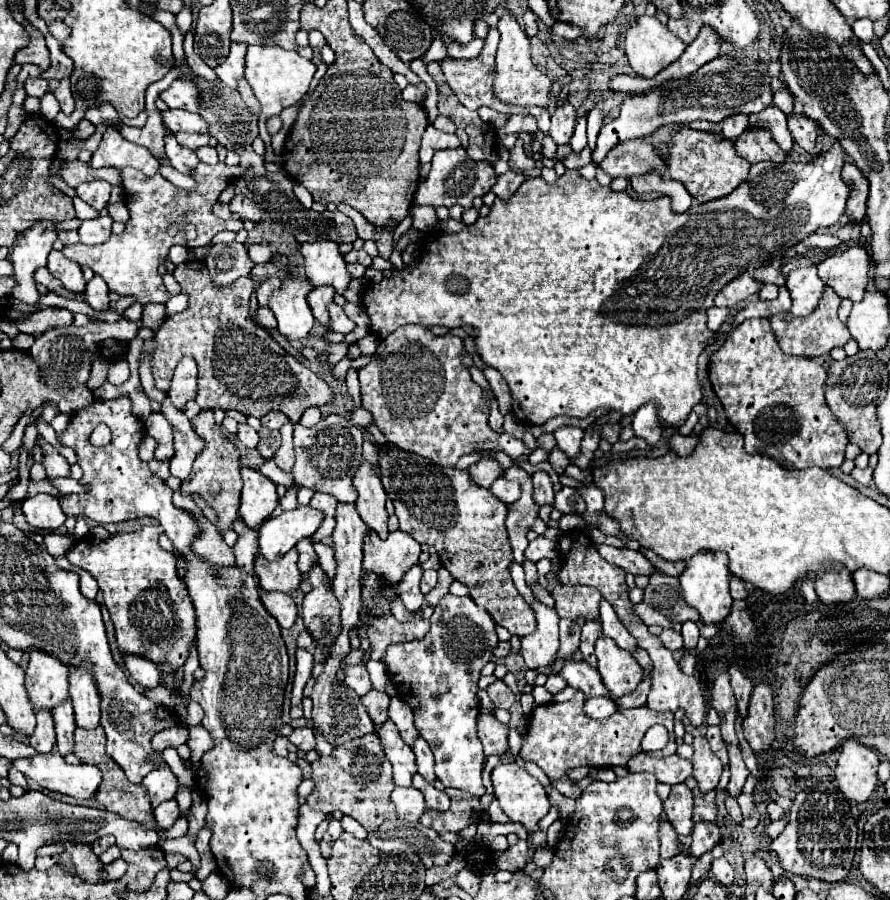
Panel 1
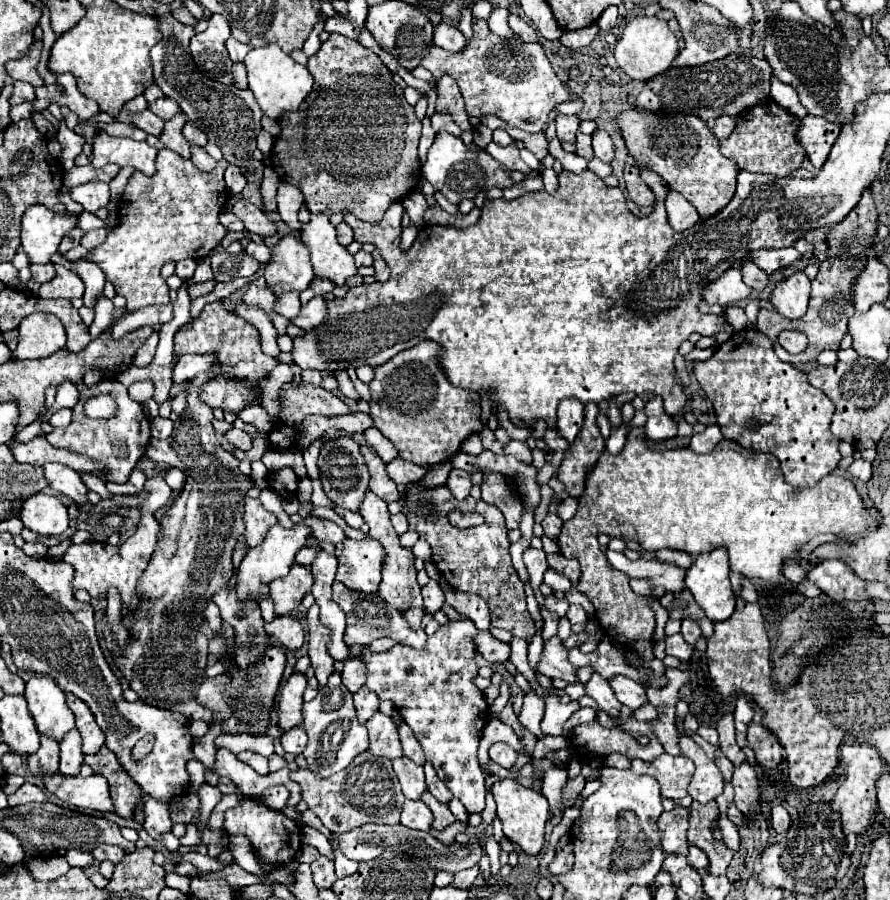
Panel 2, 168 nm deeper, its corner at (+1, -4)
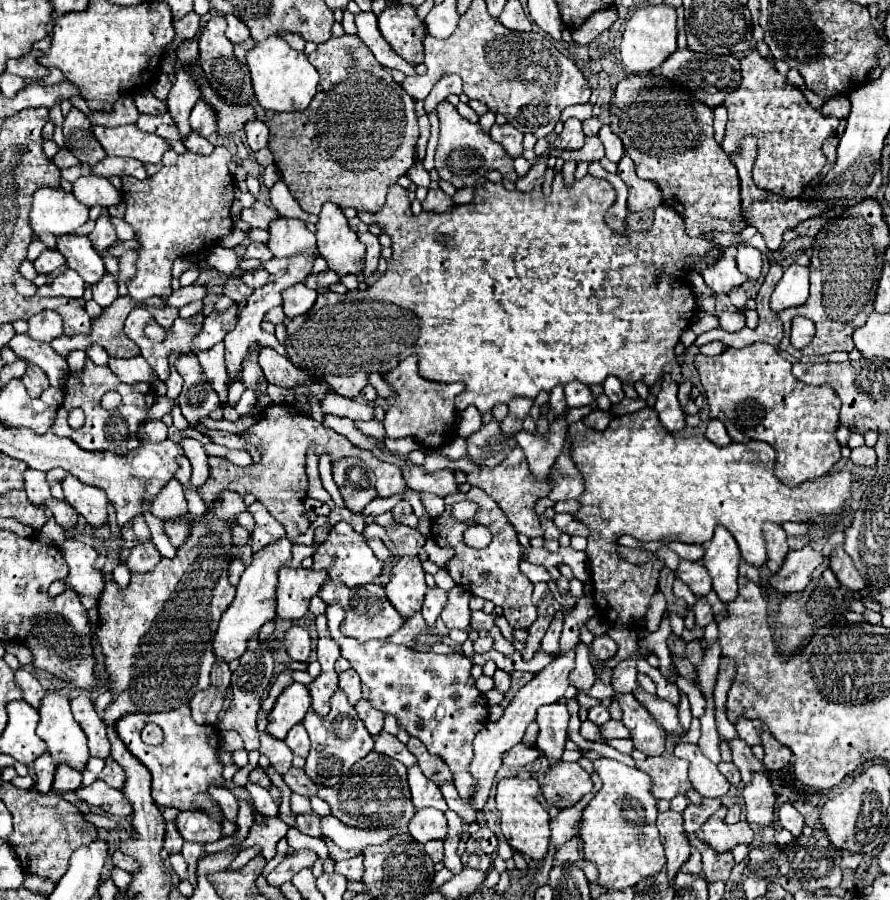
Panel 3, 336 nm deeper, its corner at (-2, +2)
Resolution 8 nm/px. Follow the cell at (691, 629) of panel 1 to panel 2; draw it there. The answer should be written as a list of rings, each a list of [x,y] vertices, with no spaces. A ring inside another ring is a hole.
[[[685,618],[685,620],[683,620],[683,628],[681,628],[681,634],[683,634],[683,638],[685,638],[685,642],[689,642],[691,646],[695,646],[695,642],[697,642],[697,638],[701,636],[701,630],[699,630],[699,626],[697,626],[697,622],[693,622],[693,620],[689,620],[689,618]]]

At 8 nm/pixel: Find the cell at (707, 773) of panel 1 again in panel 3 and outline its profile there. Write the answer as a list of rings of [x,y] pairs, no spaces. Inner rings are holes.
[[[680,742],[674,748],[674,754],[678,758],[690,760],[690,782],[692,788],[696,788],[704,798],[722,798],[730,784],[728,780],[718,772],[716,764],[712,764],[696,744]]]

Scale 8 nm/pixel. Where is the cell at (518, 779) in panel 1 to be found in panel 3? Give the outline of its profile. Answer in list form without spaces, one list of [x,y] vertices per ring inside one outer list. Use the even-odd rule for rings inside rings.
[[[504,778],[498,782],[496,790],[496,806],[500,810],[500,820],[502,820],[502,834],[506,842],[520,854],[532,858],[532,860],[542,860],[548,850],[550,842],[550,816],[546,808],[534,798],[538,792],[538,782],[534,778],[530,780],[520,780],[520,778]]]

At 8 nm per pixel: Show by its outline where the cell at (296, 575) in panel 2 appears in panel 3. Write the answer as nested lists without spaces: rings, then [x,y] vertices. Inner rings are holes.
[[[280,568],[278,572],[278,618],[298,620],[308,612],[310,600],[318,594],[328,574],[324,570],[292,570]]]

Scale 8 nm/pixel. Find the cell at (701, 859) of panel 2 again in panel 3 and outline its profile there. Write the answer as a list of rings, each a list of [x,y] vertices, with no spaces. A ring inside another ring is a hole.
[[[696,848],[692,850],[690,860],[684,864],[684,868],[686,868],[690,874],[694,874],[694,876],[698,876],[698,874],[702,872],[702,860],[700,860],[700,852],[698,852]]]

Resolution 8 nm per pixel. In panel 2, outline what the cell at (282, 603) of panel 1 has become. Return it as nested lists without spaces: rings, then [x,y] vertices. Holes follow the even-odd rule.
[[[275,616],[271,622],[265,622],[265,632],[275,636],[287,650],[297,650],[303,644],[303,626],[293,616]]]

